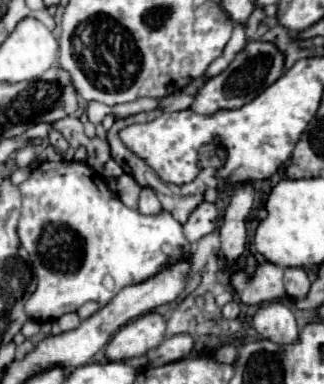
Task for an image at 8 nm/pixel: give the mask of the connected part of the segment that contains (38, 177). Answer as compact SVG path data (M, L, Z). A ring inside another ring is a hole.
M41 163L19 189L23 193L23 213L17 233L37 275L37 289L25 303L25 313L39 323L77 311L87 301L107 305L125 285L141 283L159 273L165 265L181 259L181 255L191 253L181 223L175 221L171 213L143 215L125 207L87 163Z

